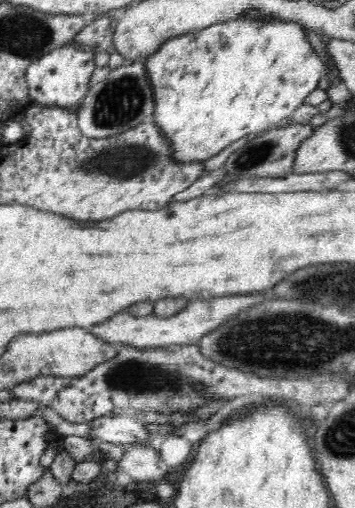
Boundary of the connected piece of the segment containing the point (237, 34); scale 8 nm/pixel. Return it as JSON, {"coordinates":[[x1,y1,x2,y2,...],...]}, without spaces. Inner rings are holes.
{"coordinates":[[234,19,211,25,206,29,183,33,178,37,167,39,151,56,144,59,146,65,146,78,150,80,152,92,154,92,154,115,151,120,158,125,160,132,164,134,164,138,170,142,173,152,171,157,177,163,190,163,190,161,206,161,214,155,218,155,221,150,226,149,232,143,242,139,243,137,253,137,260,135,266,130,274,128,274,125,282,119,292,119,294,112,302,105,304,99,318,89,320,79,327,77,328,69,322,58,314,52,312,45,306,39,306,34,302,25,278,19]]}

